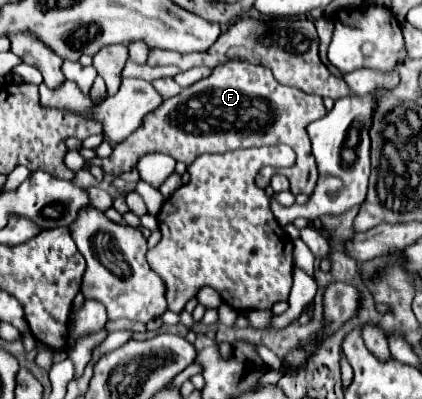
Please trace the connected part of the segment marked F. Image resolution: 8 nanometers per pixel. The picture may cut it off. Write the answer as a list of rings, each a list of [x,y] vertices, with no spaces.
[[[228,60],[212,70],[212,74],[188,88],[178,96],[164,100],[148,118],[144,118],[140,130],[120,142],[110,158],[94,158],[106,174],[120,176],[136,166],[138,158],[150,152],[170,154],[174,160],[190,166],[200,154],[230,152],[254,146],[286,144],[296,152],[296,164],[290,168],[262,168],[256,174],[256,184],[266,188],[272,174],[288,176],[294,194],[312,194],[316,186],[316,162],[310,150],[310,138],[306,126],[326,114],[322,98],[306,94],[298,88],[288,88],[272,76],[266,66],[250,64],[242,60]]]

